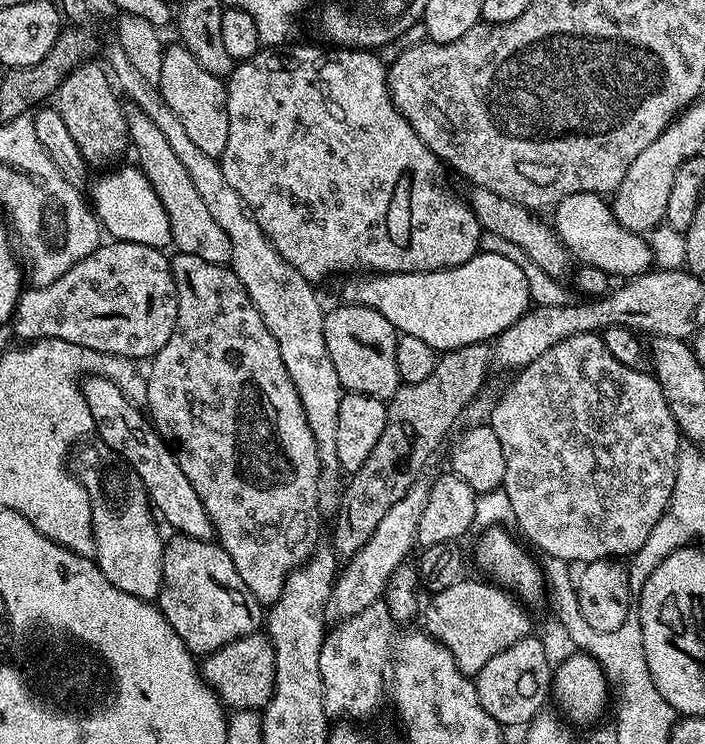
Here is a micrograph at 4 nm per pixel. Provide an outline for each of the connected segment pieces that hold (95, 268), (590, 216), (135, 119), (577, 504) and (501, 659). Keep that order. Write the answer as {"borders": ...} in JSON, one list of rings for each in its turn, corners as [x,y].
{"borders":[[[[125,240],[101,243],[99,248],[82,258],[82,262],[70,266],[70,270],[66,270],[66,274],[62,274],[62,278],[50,286],[32,286],[21,291],[10,328],[16,331],[18,339],[24,340],[20,342],[61,340],[111,356],[126,356],[133,362],[140,362],[143,356],[154,357],[162,350],[162,346],[166,346],[178,314],[172,265],[169,257],[164,255],[161,249]]],[[[583,191],[567,195],[554,206],[553,214],[556,235],[577,263],[597,266],[609,276],[624,276],[620,278],[638,276],[653,267],[649,241],[641,233],[626,230],[601,193]]],[[[129,111],[127,118],[130,148],[133,153],[136,151],[135,163],[146,174],[150,186],[154,186],[154,194],[158,194],[162,202],[166,218],[170,218],[171,247],[176,252],[195,254],[206,262],[227,265],[232,258],[230,238],[226,230],[214,222],[214,216],[210,214],[206,202],[202,202],[190,174],[186,174],[186,166],[178,162],[170,142],[166,142],[166,134],[162,134],[162,130],[158,130],[158,126],[142,111]]],[[[595,332],[571,336],[550,346],[550,350],[542,354],[542,358],[534,358],[534,362],[519,369],[515,376],[516,381],[505,390],[504,396],[502,392],[492,407],[490,417],[490,426],[494,434],[498,434],[498,442],[502,442],[502,455],[506,458],[506,478],[502,490],[510,498],[514,524],[532,542],[531,547],[537,553],[545,552],[544,556],[548,558],[567,562],[577,560],[577,565],[580,566],[591,560],[630,558],[638,550],[638,546],[642,546],[642,542],[650,538],[650,530],[654,530],[654,526],[668,509],[676,481],[676,460],[680,456],[682,433],[666,402],[666,394],[662,394],[662,386],[656,381],[655,375],[622,366],[622,362],[618,362],[618,358],[614,358],[614,354],[610,354],[610,350],[604,345],[603,335]]],[[[533,634],[522,638],[522,642],[514,642],[514,646],[502,650],[502,654],[494,654],[494,658],[490,658],[474,677],[482,710],[501,726],[527,726],[538,713],[545,711],[547,704],[544,703],[549,703],[554,664],[548,661],[548,648],[538,636]]]]}

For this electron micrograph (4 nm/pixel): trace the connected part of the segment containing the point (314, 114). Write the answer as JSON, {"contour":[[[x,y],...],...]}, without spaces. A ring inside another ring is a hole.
{"contour":[[[296,44],[293,48],[289,46],[264,46],[258,54],[254,54],[254,58],[242,60],[232,69],[232,75],[227,77],[226,87],[228,90],[228,101],[226,102],[226,110],[228,111],[228,121],[230,122],[230,138],[226,142],[226,150],[220,155],[219,162],[222,166],[222,174],[226,174],[226,182],[230,182],[230,186],[234,186],[234,190],[238,190],[240,199],[246,202],[246,206],[254,214],[254,218],[258,222],[258,226],[262,226],[262,230],[266,234],[266,238],[270,238],[272,245],[278,250],[278,254],[282,254],[282,258],[286,258],[286,262],[290,262],[290,266],[294,266],[294,270],[298,270],[298,274],[302,274],[302,278],[313,282],[324,280],[327,276],[336,276],[339,272],[364,272],[360,274],[383,274],[385,272],[441,272],[444,268],[453,268],[459,264],[464,264],[471,256],[477,255],[482,229],[478,218],[472,213],[472,205],[460,200],[444,185],[445,165],[436,157],[434,153],[426,146],[426,142],[422,142],[422,138],[418,138],[418,134],[414,134],[414,130],[410,126],[410,122],[406,122],[406,118],[396,108],[396,102],[392,99],[392,92],[388,89],[389,69],[386,64],[379,60],[377,53],[372,50],[363,48],[341,48],[332,46],[328,48],[315,48],[312,44]]]}

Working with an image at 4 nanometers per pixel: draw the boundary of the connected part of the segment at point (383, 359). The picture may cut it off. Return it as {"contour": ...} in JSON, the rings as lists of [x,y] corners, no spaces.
{"contour":[[[340,302],[337,308],[329,307],[324,314],[324,337],[326,350],[330,350],[330,362],[338,370],[341,388],[373,396],[385,402],[401,386],[398,362],[394,358],[398,333],[378,310],[355,302]]]}

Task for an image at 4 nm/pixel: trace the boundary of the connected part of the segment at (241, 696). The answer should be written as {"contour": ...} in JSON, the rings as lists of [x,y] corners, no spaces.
{"contour":[[[263,631],[252,632],[249,636],[238,638],[217,652],[207,653],[202,660],[202,675],[205,682],[220,697],[221,704],[232,710],[263,710],[272,701],[272,691],[276,689],[276,658],[274,646]]]}

